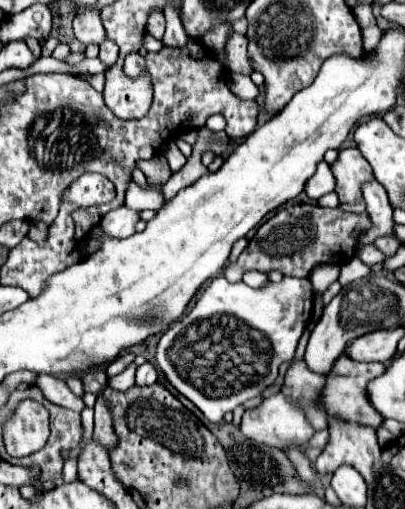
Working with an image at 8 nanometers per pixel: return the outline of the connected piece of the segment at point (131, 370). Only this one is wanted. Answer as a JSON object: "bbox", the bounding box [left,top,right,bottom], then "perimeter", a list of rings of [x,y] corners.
{"bbox":[109,363,135,391],"perimeter":[[[131,363],[125,371],[121,371],[119,375],[115,375],[115,377],[111,377],[109,379],[109,385],[113,385],[115,389],[119,389],[119,391],[125,391],[125,389],[129,389],[129,387],[133,387],[135,385],[135,363]]]}

